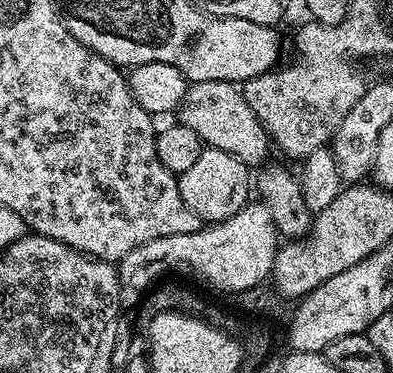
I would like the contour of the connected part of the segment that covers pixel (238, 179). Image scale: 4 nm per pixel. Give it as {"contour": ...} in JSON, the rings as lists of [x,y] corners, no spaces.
{"contour":[[[204,148],[199,159],[178,175],[178,179],[181,200],[185,200],[191,211],[207,224],[224,222],[247,205],[253,194],[253,174],[249,167],[237,160],[237,156],[220,150]]]}

